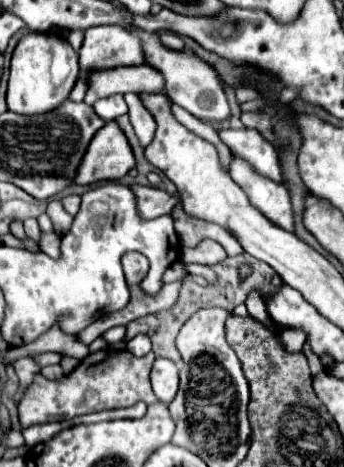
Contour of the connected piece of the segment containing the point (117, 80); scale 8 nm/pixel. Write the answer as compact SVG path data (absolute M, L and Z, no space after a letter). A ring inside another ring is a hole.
M132 65L132 67L114 67L98 71L90 77L90 89L84 97L84 103L94 105L102 97L114 93L160 93L164 89L162 75L150 65Z

